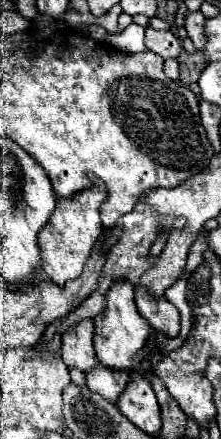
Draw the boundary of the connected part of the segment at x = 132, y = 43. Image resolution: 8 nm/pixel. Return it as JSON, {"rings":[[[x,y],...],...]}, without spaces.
{"rings":[[[132,23],[120,34],[107,35],[103,42],[117,50],[134,54],[146,51],[144,39],[145,28],[136,23]]]}

